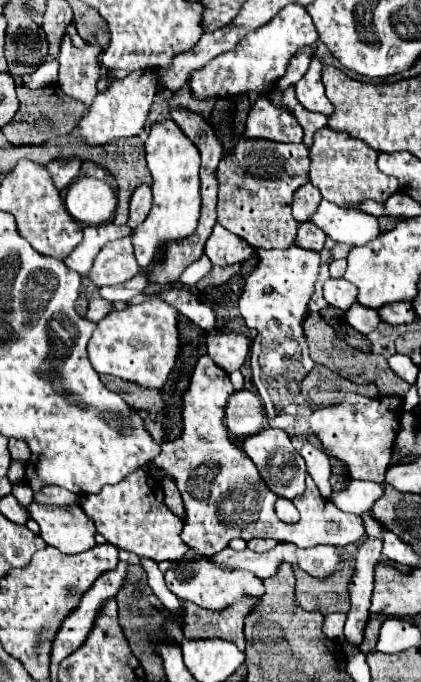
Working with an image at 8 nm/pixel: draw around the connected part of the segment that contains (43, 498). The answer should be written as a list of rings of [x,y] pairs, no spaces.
[[[46,488],[46,492],[36,492],[38,504],[58,504],[58,506],[72,506],[78,504],[78,496],[74,492],[66,492],[64,488]]]

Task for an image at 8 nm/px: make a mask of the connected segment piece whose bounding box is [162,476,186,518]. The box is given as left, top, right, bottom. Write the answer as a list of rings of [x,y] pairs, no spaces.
[[[166,476],[166,478],[162,480],[162,490],[164,490],[164,502],[166,502],[166,506],[168,506],[176,516],[184,518],[186,510],[184,510],[184,504],[182,504],[182,496],[180,496],[180,492],[178,492],[178,488],[176,488],[176,484],[174,484],[174,480],[172,480],[170,476]]]

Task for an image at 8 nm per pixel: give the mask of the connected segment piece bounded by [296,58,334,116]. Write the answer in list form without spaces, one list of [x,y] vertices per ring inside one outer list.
[[[312,58],[308,72],[302,76],[300,82],[296,82],[296,98],[300,100],[300,104],[306,110],[330,116],[334,112],[334,108],[332,108],[330,100],[324,94],[320,72],[322,72],[322,62]]]

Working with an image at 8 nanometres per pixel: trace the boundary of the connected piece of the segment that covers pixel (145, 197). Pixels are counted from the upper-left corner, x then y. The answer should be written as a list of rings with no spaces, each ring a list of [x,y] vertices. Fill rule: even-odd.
[[[142,184],[142,186],[138,186],[138,188],[134,190],[134,194],[132,194],[128,226],[130,226],[130,228],[140,226],[140,224],[146,220],[150,208],[152,208],[152,190],[150,190],[148,184]]]

